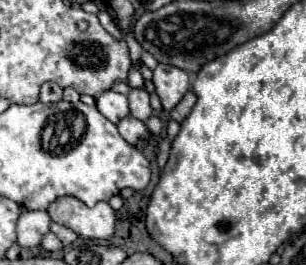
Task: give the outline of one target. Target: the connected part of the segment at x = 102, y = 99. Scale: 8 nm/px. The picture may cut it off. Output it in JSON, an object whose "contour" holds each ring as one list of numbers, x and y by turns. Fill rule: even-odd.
{"contour":[[105,91,97,97,97,109,111,121,119,123,123,117,127,117,127,97,115,91]]}

